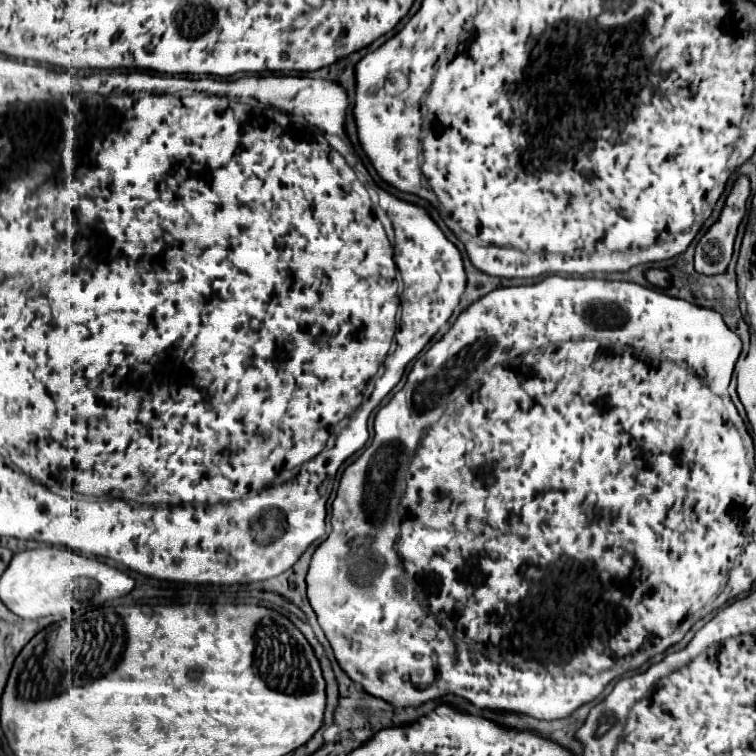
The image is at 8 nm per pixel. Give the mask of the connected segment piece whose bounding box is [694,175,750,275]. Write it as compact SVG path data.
M740 175L732 189L730 195L724 203L724 209L718 217L718 221L706 231L706 235L698 241L696 245L696 255L694 255L694 263L696 263L696 271L702 275L716 275L716 273L724 273L730 259L732 259L732 247L734 247L734 237L736 237L736 229L742 221L742 217L746 215L746 201L750 197L750 179L746 175Z

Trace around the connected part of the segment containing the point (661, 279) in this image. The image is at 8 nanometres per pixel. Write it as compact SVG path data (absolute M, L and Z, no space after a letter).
M648 269L646 279L656 287L668 287L670 285L670 273L666 269Z

